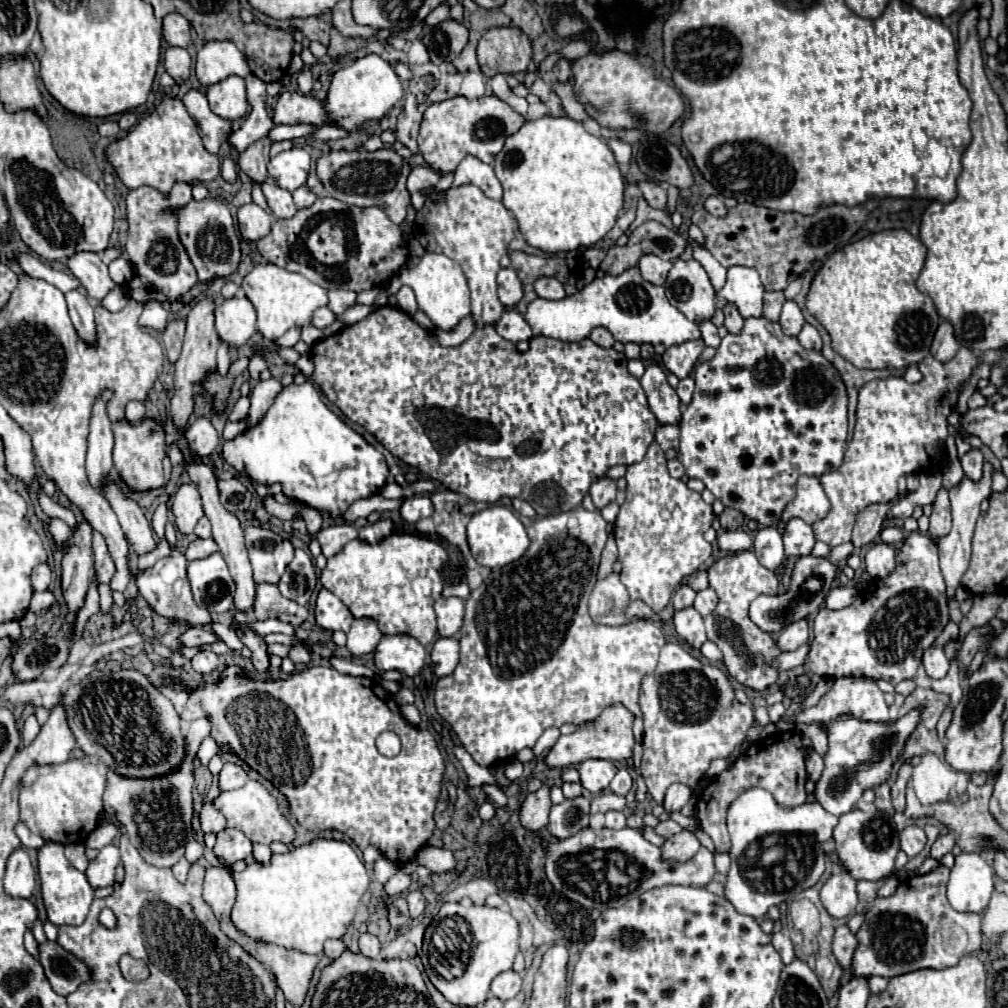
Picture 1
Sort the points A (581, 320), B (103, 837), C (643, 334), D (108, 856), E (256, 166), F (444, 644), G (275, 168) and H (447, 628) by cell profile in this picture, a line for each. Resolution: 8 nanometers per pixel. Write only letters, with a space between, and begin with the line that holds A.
A C
B
D
E
F
G
H

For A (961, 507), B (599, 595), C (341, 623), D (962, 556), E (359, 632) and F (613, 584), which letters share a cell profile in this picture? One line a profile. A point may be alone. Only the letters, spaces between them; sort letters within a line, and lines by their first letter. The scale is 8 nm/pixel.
A D
B F
C
E

